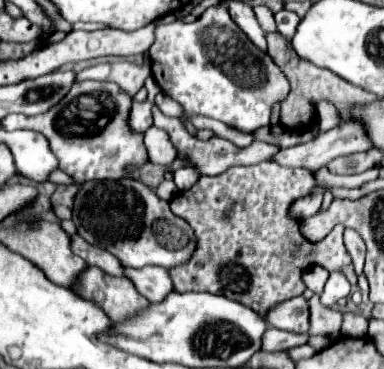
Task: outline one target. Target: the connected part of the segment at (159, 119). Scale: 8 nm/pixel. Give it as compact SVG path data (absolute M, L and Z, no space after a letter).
M154 106L154 126L162 128L162 130L166 130L170 134L170 140L176 146L178 156L192 160L194 162L194 168L200 172L200 176L218 176L220 172L226 172L232 166L254 166L254 164L272 160L280 152L278 146L272 146L272 144L266 144L266 142L252 142L248 148L238 148L232 142L222 140L218 136L210 138L208 142L202 142L202 140L194 138L192 134L188 134L188 130L184 128L184 124L178 118L164 116L156 106Z

